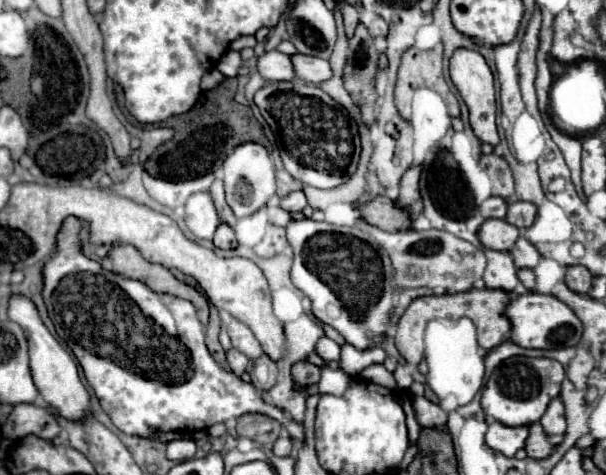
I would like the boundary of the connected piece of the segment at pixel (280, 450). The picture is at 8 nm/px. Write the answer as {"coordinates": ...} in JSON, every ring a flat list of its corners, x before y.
{"coordinates":[[287,436,277,438,275,444,273,444,273,454,275,456,287,456,287,454,291,454,291,450,293,450,293,442]]}

